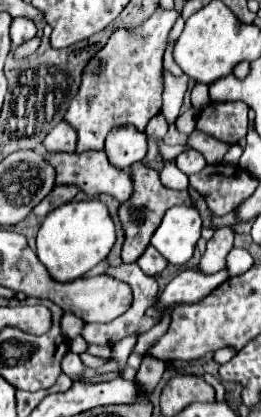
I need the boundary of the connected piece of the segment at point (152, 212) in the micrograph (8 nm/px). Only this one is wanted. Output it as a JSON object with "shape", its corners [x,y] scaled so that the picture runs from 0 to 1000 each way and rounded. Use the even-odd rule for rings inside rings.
{"shape":[[[540,388],[510,393],[502,398],[502,422],[510,422],[510,446],[517,446],[517,460],[502,470],[502,480],[471,484],[464,499],[456,499],[456,528],[471,532],[471,552],[479,552],[479,585],[471,585],[471,628],[479,633],[502,633],[517,628],[548,604],[556,595],[571,590],[571,576],[586,566],[586,556],[602,552],[602,542],[617,537],[617,523],[625,513],[670,494],[670,489],[724,489],[739,494],[716,456],[648,456],[617,441],[609,432],[609,417],[563,398],[548,398]]]}

